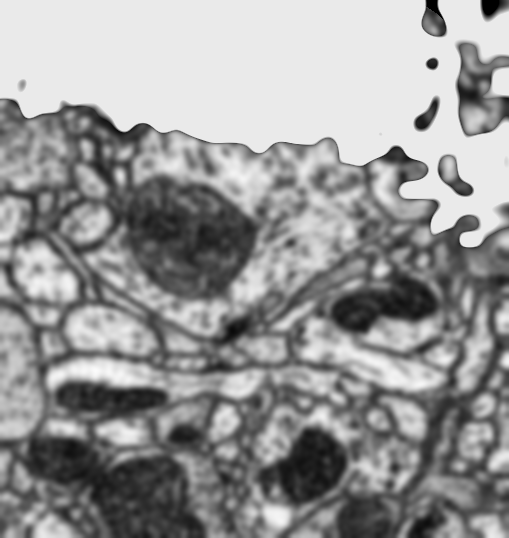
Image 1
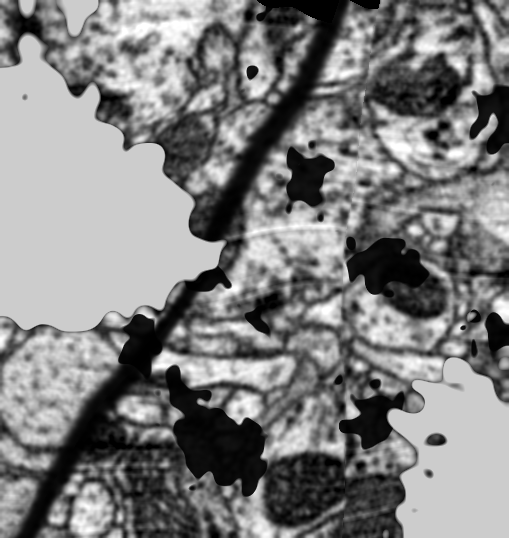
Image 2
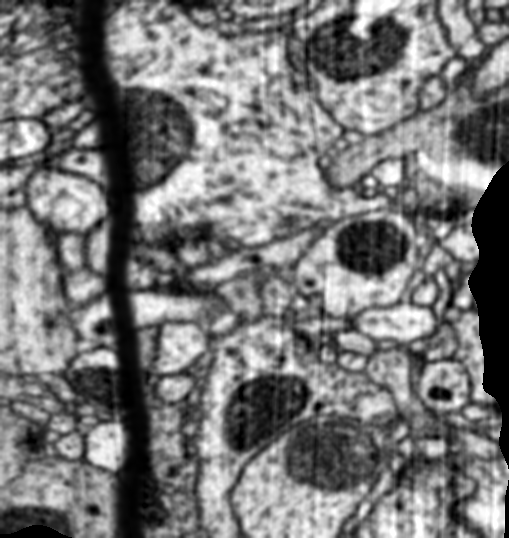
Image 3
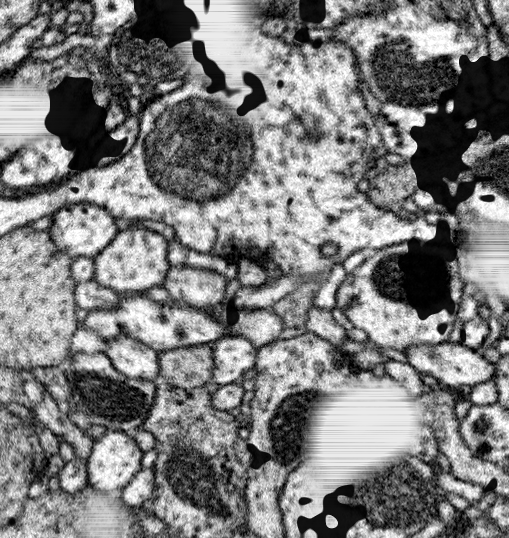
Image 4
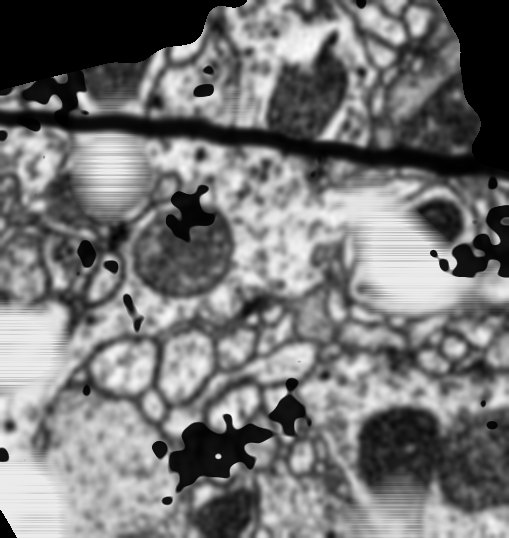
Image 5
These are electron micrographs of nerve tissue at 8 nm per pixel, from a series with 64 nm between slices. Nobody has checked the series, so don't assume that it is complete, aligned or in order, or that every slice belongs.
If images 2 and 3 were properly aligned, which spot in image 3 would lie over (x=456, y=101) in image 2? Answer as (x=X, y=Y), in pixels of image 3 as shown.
(x=398, y=56)

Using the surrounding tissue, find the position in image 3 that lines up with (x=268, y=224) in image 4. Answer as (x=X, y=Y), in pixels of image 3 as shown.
(x=214, y=201)

